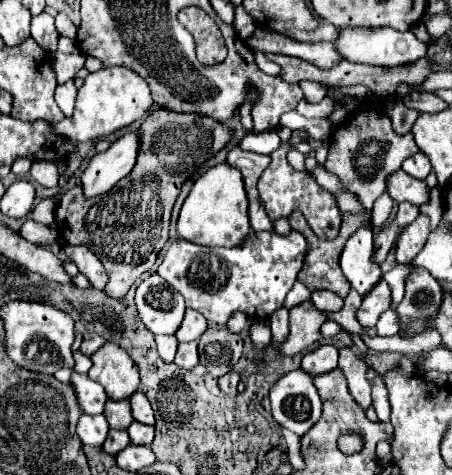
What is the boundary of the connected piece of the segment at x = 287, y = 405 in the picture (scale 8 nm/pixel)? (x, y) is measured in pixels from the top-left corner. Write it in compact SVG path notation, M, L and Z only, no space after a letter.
M292 370L276 380L270 388L270 406L274 420L298 436L306 434L322 412L322 400L304 370Z

